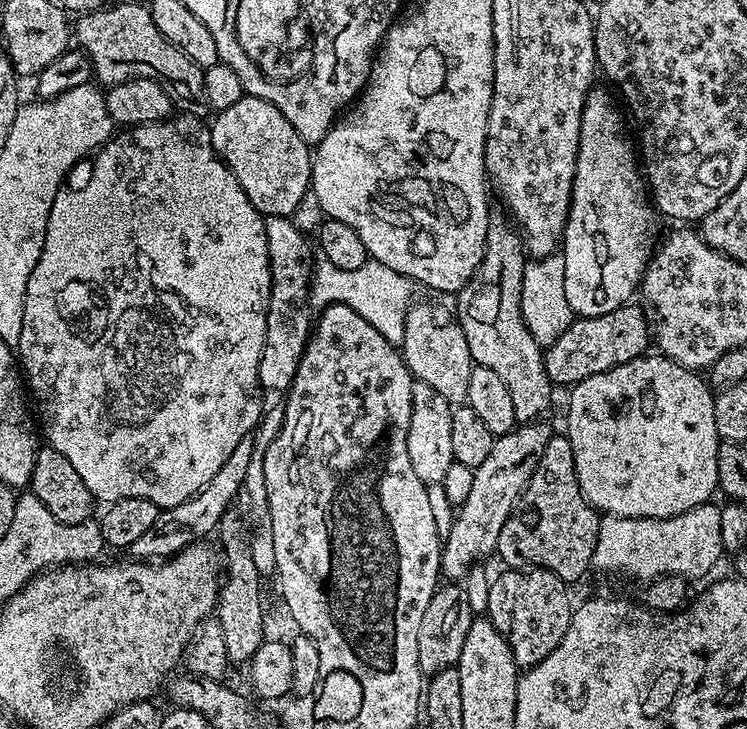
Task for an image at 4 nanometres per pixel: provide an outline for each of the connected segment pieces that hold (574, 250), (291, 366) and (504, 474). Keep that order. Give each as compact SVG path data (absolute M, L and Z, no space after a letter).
M596 86L584 99L572 201L562 237L562 255L566 266L566 302L570 302L577 317L601 316L619 308L622 302L631 301L632 291L635 288L637 291L650 255L648 223L654 217L654 208L646 199L646 180L638 167L633 141L632 144L628 141L624 120L612 101L613 93L609 92L603 92Z
M270 216L265 219L264 225L266 226L266 236L271 240L272 258L270 263L270 274L272 275L272 285L270 286L270 302L268 303L268 317L266 318L266 342L264 343L262 358L258 366L258 378L260 379L260 387L265 393L280 392L280 394L284 394L291 388L294 382L294 374L298 374L298 362L302 362L302 354L306 350L308 338L312 335L312 329L314 327L314 312L309 303L309 284L312 281L313 261L310 259L310 252L308 256L308 240L304 237L307 235L296 225L295 219L287 216Z
M521 423L505 436L495 437L482 466L472 469L473 489L455 509L456 521L449 526L448 536L446 532L442 540L440 570L445 581L463 581L467 573L481 563L483 556L491 557L495 553L498 534L502 534L506 518L510 518L544 453L550 429L540 423Z

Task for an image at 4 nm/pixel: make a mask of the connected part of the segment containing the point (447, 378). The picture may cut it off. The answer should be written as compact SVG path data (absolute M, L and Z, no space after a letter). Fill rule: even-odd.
M413 303L406 314L402 355L408 371L419 383L438 390L453 406L467 401L466 390L470 387L474 363L459 323L443 320L428 304Z

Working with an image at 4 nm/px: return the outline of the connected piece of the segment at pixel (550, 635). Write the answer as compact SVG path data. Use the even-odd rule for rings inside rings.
M545 568L504 570L497 580L495 577L491 581L486 616L510 646L517 669L533 668L555 650L558 642L562 642L574 607L564 588L567 588L565 581Z

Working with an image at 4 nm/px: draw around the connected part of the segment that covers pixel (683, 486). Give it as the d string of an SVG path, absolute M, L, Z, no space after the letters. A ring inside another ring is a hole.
M645 354L638 360L619 364L602 374L594 374L582 382L571 385L570 388L572 397L568 400L566 435L574 454L576 481L580 483L582 494L587 498L589 504L601 514L625 516L626 518L658 518L661 520L662 518L677 516L691 508L697 508L699 504L709 503L713 499L712 491L715 493L718 488L718 450L722 441L714 426L714 402L716 398L713 389L706 383L705 377L697 374L693 369L684 368L663 354L652 355Z

